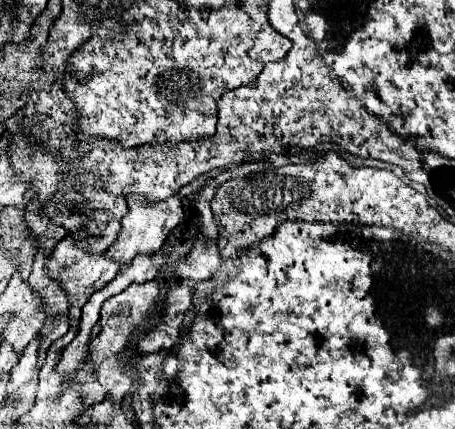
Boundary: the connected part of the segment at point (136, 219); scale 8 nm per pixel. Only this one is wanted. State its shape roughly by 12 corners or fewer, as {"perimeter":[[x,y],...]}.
{"perimeter":[[179,194],[127,196],[129,212],[107,256],[129,264],[155,252],[183,220]]}

